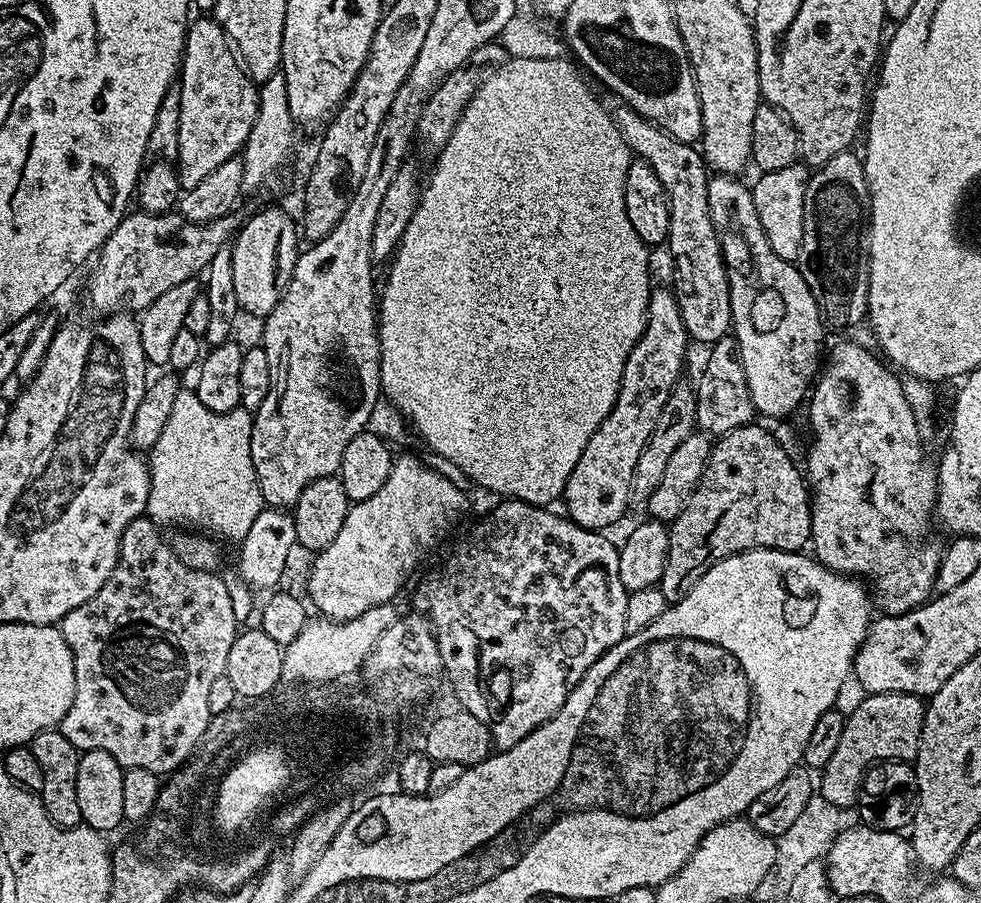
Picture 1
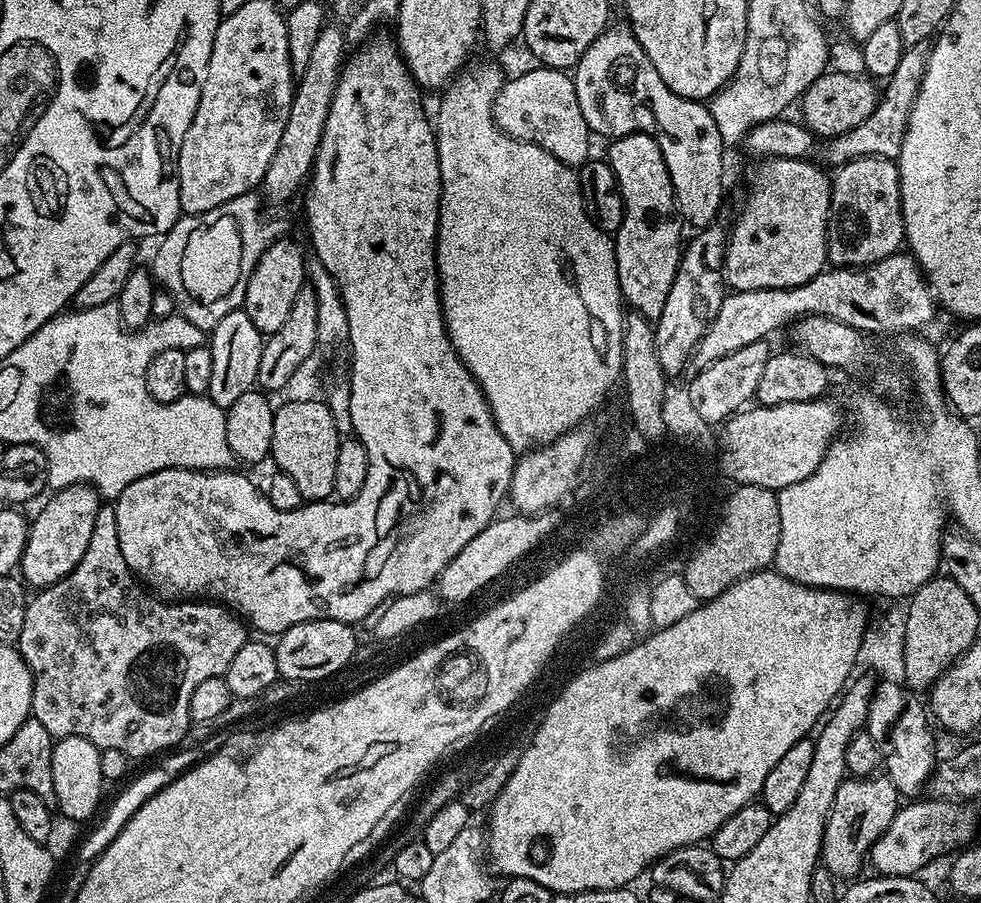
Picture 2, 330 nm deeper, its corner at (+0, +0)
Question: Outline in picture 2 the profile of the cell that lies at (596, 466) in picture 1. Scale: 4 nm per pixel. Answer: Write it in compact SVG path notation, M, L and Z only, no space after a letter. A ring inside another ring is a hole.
M645 133L613 139L606 159L618 178L624 203L622 226L614 233L620 294L631 311L655 322L666 307L666 297L670 286L674 286L674 274L678 274L682 255L682 220L677 213L675 188L658 142Z

